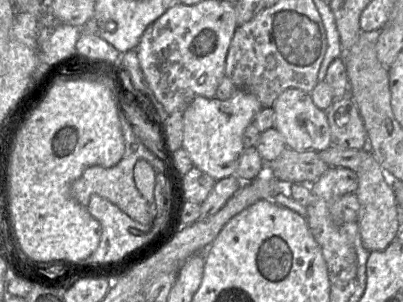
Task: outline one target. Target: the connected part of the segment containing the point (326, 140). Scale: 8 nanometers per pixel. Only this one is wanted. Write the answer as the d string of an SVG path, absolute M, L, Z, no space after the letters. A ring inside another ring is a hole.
M288 88L277 97L272 108L275 112L274 128L283 135L288 148L298 152L320 152L332 145L327 113L313 103L310 93Z

